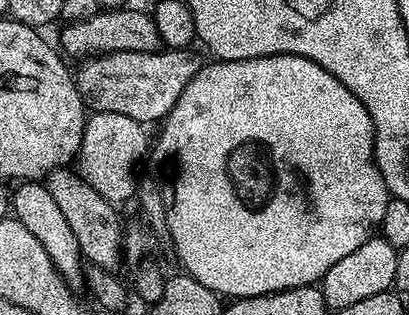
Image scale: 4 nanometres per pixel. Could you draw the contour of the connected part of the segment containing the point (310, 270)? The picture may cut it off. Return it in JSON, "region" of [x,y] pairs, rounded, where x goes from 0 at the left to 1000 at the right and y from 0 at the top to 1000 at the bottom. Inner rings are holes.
{"region":[[[655,175],[653,181],[633,181],[631,187],[587,187],[584,194],[511,194],[504,197],[489,222],[477,232],[477,244],[467,244],[467,257],[457,270],[457,283],[447,283],[447,295],[438,295],[438,321],[428,321],[428,333],[413,349],[399,387],[391,394],[394,432],[379,441],[369,467],[369,492],[384,505],[403,505],[403,581],[408,603],[401,610],[406,657],[406,727],[411,733],[411,768],[423,768],[423,797],[433,806],[433,822],[443,832],[440,857],[450,870],[477,879],[477,892],[487,892],[487,905],[506,905],[506,917],[516,917],[533,943],[567,943],[570,949],[611,949],[619,937],[660,937],[665,924],[699,924],[714,911],[751,911],[773,902],[800,867],[800,854],[809,854],[809,841],[819,841],[819,829],[848,816],[848,803],[878,790],[878,778],[888,778],[897,762],[914,756],[917,737],[929,724],[936,702],[936,676],[946,663],[954,638],[954,613],[946,587],[936,575],[936,562],[927,549],[922,521],[912,502],[912,387],[897,359],[897,346],[888,346],[888,333],[878,321],[878,308],[868,308],[868,295],[851,289],[819,244],[809,244],[809,232],[800,232],[800,219],[790,219],[780,206],[770,206],[770,194],[760,194],[751,181],[731,181],[729,175]]]}

